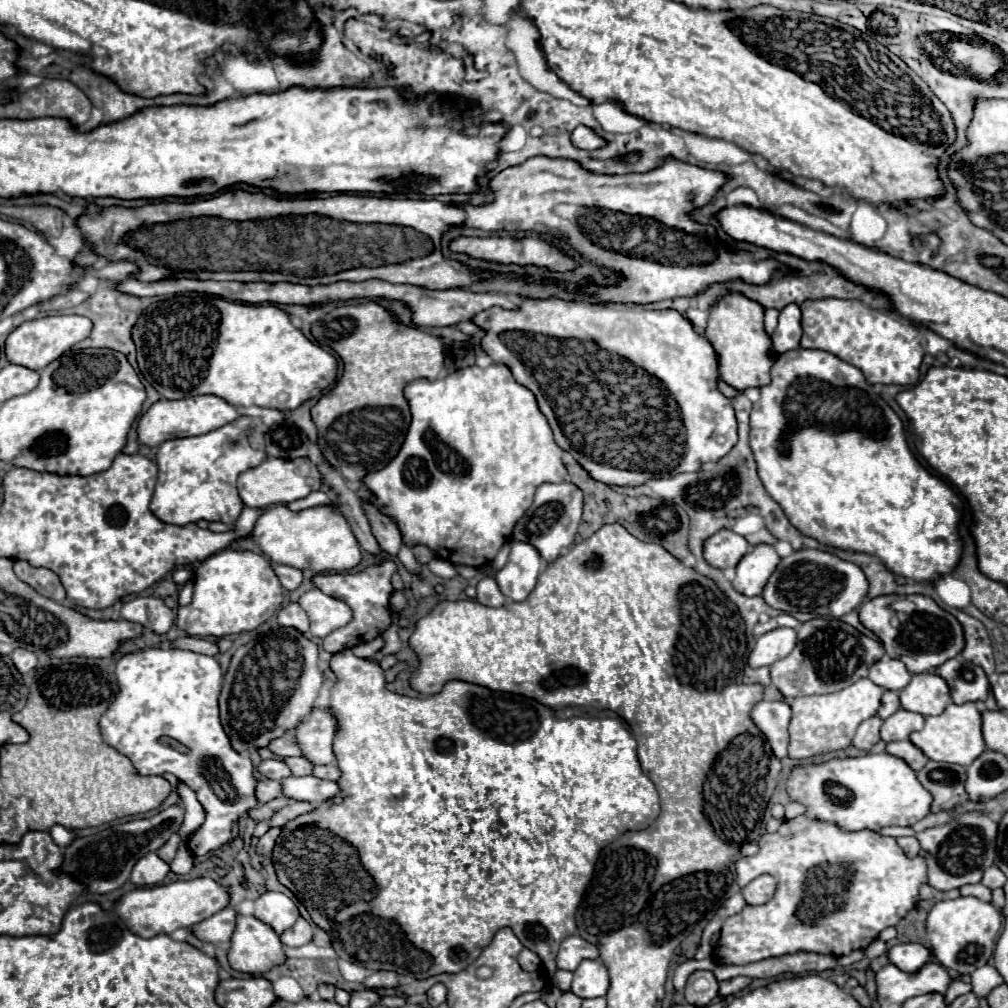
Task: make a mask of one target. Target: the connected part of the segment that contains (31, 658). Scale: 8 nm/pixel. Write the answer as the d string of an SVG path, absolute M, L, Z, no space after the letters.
M25 648L13 650L13 652L11 652L11 660L13 660L13 664L17 666L17 670L19 670L21 674L27 674L29 670L33 670L33 668L37 666L37 656L35 656L33 652L25 650Z

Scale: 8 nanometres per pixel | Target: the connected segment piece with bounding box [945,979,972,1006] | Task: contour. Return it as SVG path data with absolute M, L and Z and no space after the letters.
M952 979L947 990L947 993L945 995L945 1002L947 1006L949 1006L949 1004L951 1004L951 1002L953 1002L955 998L964 995L967 992L970 992L971 988L972 988L971 984L964 983L958 979Z

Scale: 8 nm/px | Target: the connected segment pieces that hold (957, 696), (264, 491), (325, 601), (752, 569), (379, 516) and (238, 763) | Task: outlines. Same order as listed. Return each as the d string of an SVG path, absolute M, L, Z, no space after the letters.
M951 658L937 668L937 674L949 684L955 704L983 702L989 696L989 680L981 666Z
M265 458L259 466L241 472L237 478L237 490L243 504L253 506L253 508L293 502L297 498L305 498L309 492L319 490L319 488L321 488L321 474L309 458L295 458L295 460Z
M311 588L301 594L299 604L309 616L311 636L325 638L329 632L345 626L351 620L351 608L333 596L323 594L319 588Z
M771 544L753 546L737 564L733 588L745 596L759 596L779 564L779 556Z
M363 500L363 510L365 510L371 532L377 538L381 550L387 552L389 556L397 556L397 552L399 552L399 548L403 544L403 538L401 538L401 532L397 528L397 524L371 502Z
M147 648L125 654L115 668L119 692L115 700L109 704L105 714L101 716L101 736L103 740L125 754L141 776L149 774L173 774L177 780L185 782L191 790L195 790L199 802L207 810L203 826L187 840L189 850L195 856L205 856L223 844L231 842L231 826L239 816L247 814L257 806L255 798L255 778L253 764L245 754L237 754L233 750L229 736L225 734L219 720L219 692L223 682L223 672L219 662L211 656L173 650L173 648Z

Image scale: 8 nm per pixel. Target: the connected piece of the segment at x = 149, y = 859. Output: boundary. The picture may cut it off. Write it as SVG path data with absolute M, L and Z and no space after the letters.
M149 852L147 856L143 856L133 872L131 872L131 882L137 886L155 886L159 882L163 882L163 878L169 872L169 864L165 860L161 860L155 852Z

